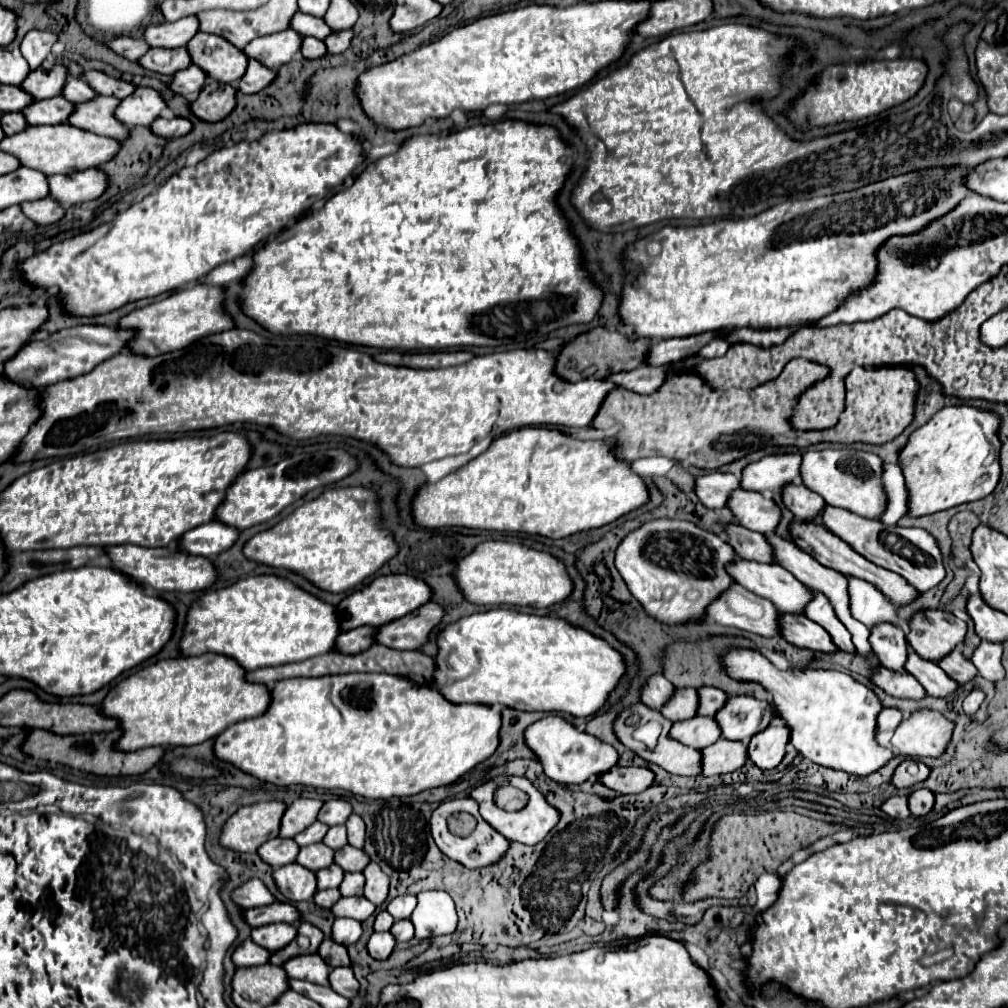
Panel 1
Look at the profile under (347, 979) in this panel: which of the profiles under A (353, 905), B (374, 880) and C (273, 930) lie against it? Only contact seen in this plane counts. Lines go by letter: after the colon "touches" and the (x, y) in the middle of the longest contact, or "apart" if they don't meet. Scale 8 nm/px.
A: apart
B: apart
C: apart

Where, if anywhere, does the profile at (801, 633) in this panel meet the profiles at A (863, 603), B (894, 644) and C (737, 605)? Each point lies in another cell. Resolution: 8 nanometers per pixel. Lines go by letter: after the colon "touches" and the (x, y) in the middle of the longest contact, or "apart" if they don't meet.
A: apart
B: apart
C: touches (779, 624)

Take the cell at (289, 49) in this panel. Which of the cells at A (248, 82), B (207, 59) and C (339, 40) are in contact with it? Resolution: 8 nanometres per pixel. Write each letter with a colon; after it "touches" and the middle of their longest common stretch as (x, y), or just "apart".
A: touches (263, 64)
B: touches (245, 54)
C: apart

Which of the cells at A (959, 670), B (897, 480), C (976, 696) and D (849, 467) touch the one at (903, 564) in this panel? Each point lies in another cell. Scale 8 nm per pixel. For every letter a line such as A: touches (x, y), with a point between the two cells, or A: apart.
A: apart
B: touches (886, 523)
C: apart
D: touches (852, 512)

